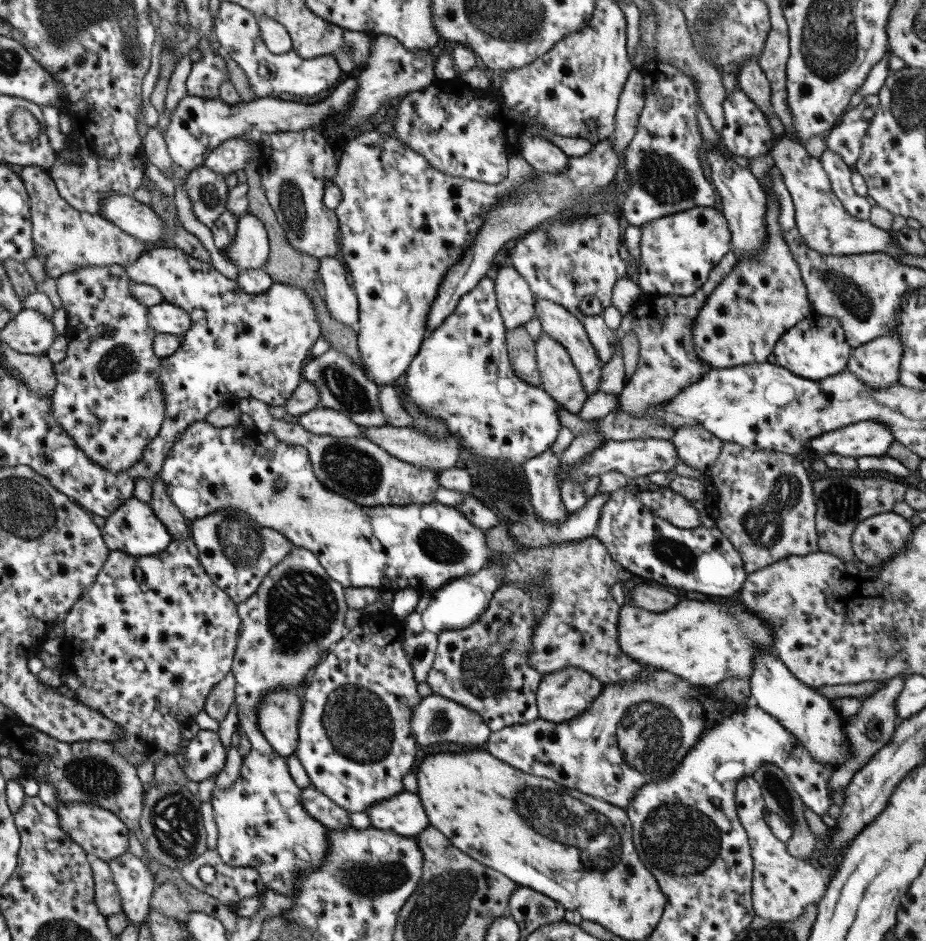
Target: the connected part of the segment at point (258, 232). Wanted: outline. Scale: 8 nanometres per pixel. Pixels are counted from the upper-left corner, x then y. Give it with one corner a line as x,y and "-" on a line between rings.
241,214
237,220
237,232
231,246
225,250
219,248
221,254
239,269
259,269
265,264
268,257
268,238
263,223
251,214

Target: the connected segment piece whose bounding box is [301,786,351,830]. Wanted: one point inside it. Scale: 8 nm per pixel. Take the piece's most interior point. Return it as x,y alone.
317,805

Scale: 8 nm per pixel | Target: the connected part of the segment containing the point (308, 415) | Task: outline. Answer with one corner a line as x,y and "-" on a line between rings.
315,408
298,416
298,424
306,432
336,438
361,438
358,425
342,412
329,408

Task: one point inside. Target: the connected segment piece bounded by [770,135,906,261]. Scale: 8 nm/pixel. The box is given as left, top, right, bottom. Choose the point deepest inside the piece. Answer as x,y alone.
825,226

